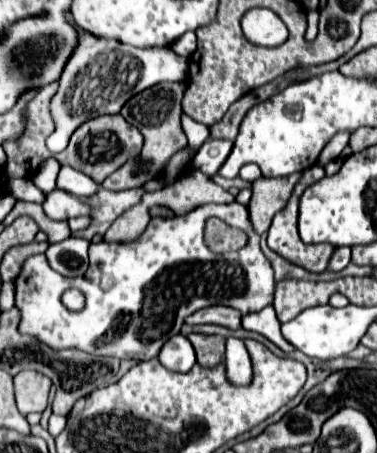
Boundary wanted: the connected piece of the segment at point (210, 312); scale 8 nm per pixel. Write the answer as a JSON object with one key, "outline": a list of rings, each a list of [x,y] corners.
{"outline":[[[214,305],[214,307],[206,307],[200,309],[196,313],[192,313],[186,323],[196,325],[196,323],[216,323],[216,325],[224,325],[230,329],[240,327],[240,311],[238,309],[230,309],[226,305]]]}

